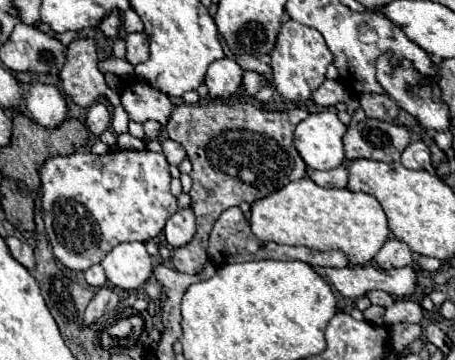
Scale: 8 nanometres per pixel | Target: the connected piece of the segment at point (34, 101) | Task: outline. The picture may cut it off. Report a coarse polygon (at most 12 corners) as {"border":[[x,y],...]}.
{"border":[[27,83],[23,101],[47,129],[67,117],[67,103],[53,85]]}

